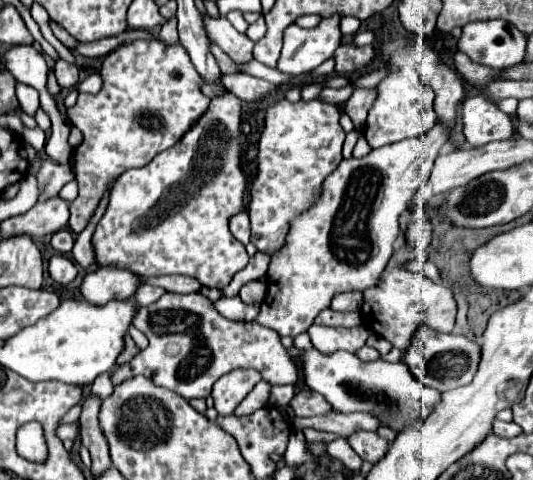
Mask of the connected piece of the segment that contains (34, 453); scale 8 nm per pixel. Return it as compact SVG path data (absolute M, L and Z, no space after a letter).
M26 422L16 432L16 452L28 462L44 464L48 458L48 446L44 428L40 422Z

